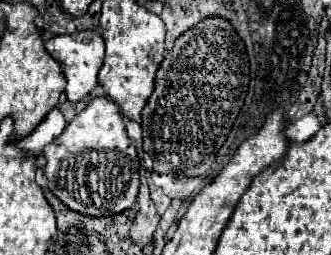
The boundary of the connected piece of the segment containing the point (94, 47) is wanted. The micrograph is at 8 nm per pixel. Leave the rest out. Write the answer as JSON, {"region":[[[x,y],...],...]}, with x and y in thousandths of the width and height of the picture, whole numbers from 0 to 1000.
{"region":[[[257,118],[257,125],[221,125],[196,141],[160,141],[154,157],[136,165],[136,196],[184,251],[202,337],[196,337],[196,376],[208,400],[239,400],[251,392],[287,337],[293,337],[293,290],[299,267],[311,259],[311,220],[317,220],[317,173],[311,149],[293,118]]]}

